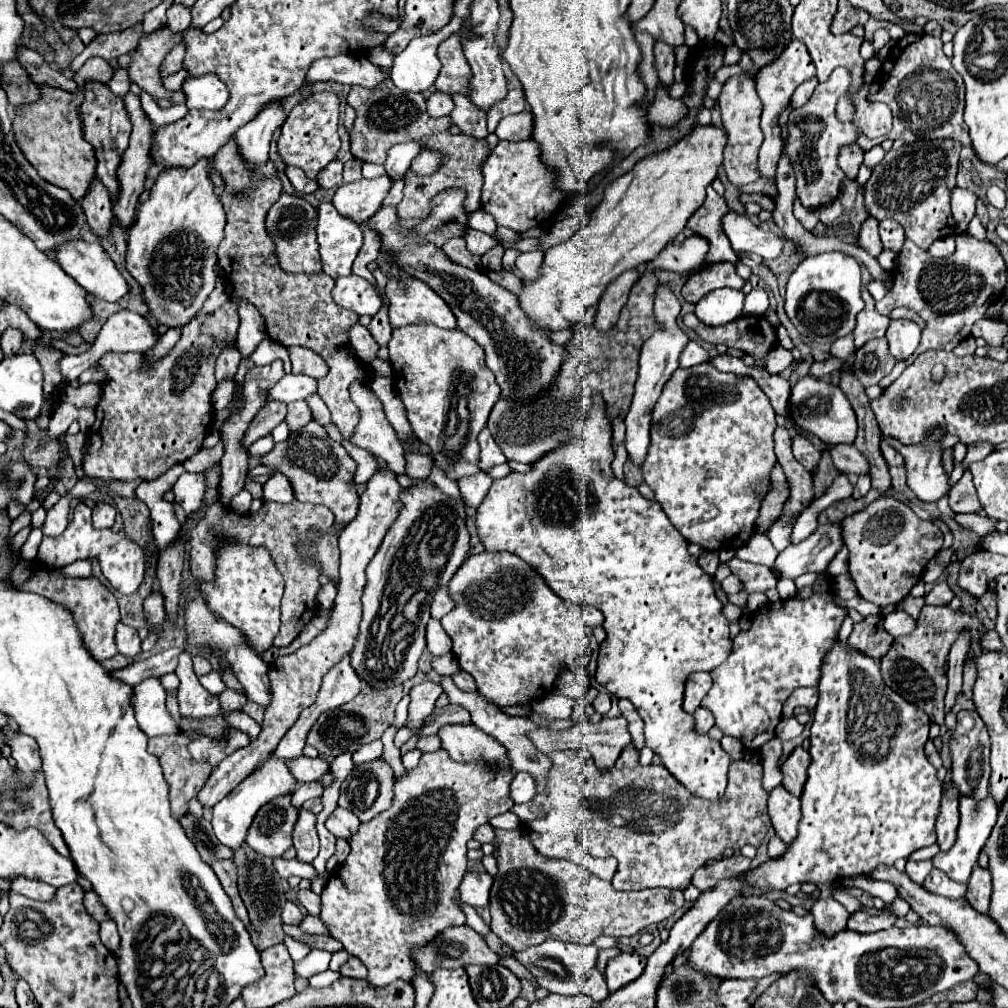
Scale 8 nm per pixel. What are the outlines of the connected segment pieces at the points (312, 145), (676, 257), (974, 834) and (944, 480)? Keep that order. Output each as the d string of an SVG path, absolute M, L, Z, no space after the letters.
M330 92L312 94L306 102L294 106L282 124L282 134L278 138L278 156L284 164L298 166L308 178L316 178L318 172L336 158L340 150L338 136L338 98Z
M690 236L680 244L668 244L652 262L646 264L646 270L664 268L672 272L688 272L700 266L708 254L708 240L702 236Z
M988 794L984 800L976 800L974 796L960 796L960 826L958 826L956 842L948 852L940 852L932 858L934 868L944 870L956 882L968 882L972 868L978 860L978 854L980 854L986 838L990 836L990 830L994 828L996 816L998 816L998 804L992 794Z
M936 430L924 444L904 445L891 437L884 437L906 460L906 472L908 472L908 486L910 490L926 502L936 502L938 498L946 496L948 486L948 474L944 474L940 456L942 450L938 446L938 440L942 438L942 432Z

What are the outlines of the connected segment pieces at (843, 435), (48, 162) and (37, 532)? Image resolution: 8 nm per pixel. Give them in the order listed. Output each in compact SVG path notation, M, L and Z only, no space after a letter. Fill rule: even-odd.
M804 376L794 388L790 396L790 414L796 418L798 426L810 430L826 444L852 444L856 438L856 414L846 398L846 394L824 380L816 380L814 376Z
M42 86L40 90L42 96L38 102L26 108L16 108L14 118L16 142L24 156L28 158L28 162L38 170L38 174L46 182L68 190L74 200L82 200L90 192L92 182L96 178L94 146L84 138L82 114L78 110L82 104L82 92L70 94L48 86Z
M42 527L33 529L33 531L28 536L26 542L21 547L23 559L25 560L35 559L42 538L43 538Z

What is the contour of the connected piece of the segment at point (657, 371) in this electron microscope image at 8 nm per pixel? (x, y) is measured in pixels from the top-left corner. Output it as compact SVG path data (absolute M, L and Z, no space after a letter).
M658 284L656 292L654 292L654 318L656 318L658 330L642 344L636 392L634 392L630 410L628 410L626 418L624 418L624 422L626 422L626 450L628 450L628 456L632 458L632 462L636 466L640 466L644 462L644 456L646 456L646 450L648 450L648 444L650 444L652 408L654 408L666 380L680 366L680 354L686 348L686 344L690 342L688 336L676 326L676 318L678 318L680 311L681 304L678 302L678 298L674 296L672 288L668 284Z

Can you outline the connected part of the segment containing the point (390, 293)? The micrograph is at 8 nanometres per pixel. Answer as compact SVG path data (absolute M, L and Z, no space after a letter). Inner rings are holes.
M414 278L408 290L402 292L388 282L386 296L390 300L390 326L400 328L408 324L434 324L446 330L456 330L456 316L450 306L426 284Z

